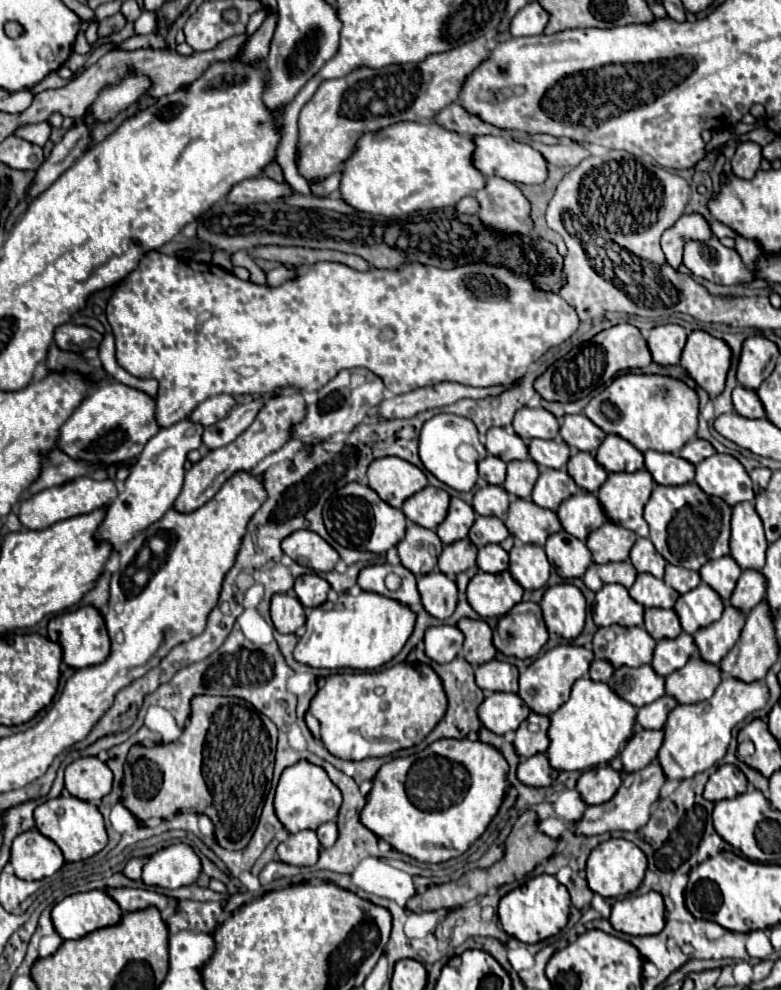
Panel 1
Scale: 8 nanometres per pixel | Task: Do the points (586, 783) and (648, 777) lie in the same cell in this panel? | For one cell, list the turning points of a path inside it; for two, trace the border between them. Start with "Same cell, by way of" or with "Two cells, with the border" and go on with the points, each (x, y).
Two cells, with the border (589, 806), (601, 805), (606, 803), (606, 801), (610, 801), (620, 788), (620, 785), (622, 785), (624, 773)

